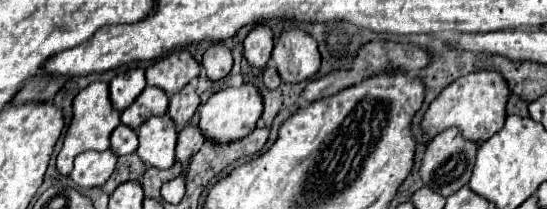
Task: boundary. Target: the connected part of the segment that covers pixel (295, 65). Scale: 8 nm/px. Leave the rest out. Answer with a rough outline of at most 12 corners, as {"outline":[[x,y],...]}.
{"outline":[[300,28],[280,34],[272,58],[284,82],[320,68],[316,40]]}

